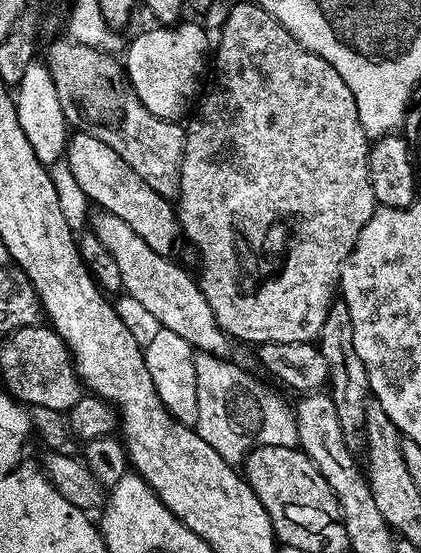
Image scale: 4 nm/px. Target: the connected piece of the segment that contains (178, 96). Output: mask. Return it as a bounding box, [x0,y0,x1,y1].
[122,23,210,121]

